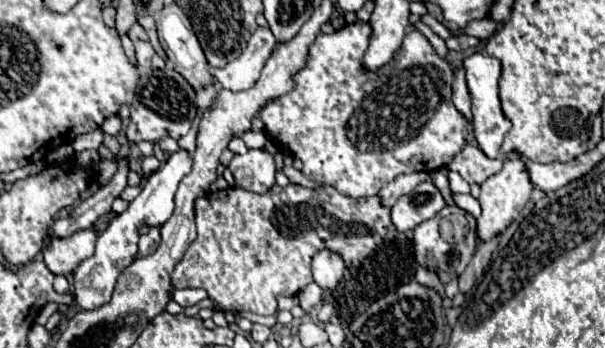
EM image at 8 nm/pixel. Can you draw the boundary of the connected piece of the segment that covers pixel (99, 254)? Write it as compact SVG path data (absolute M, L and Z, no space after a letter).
M178 150L174 152L166 164L162 164L156 172L150 174L148 184L144 190L138 194L134 202L130 202L128 210L124 214L118 214L108 228L98 236L96 240L96 252L94 256L86 258L76 270L74 270L74 294L76 302L84 310L96 310L102 304L108 304L114 292L114 284L118 274L130 266L130 262L136 260L138 254L138 228L142 224L148 226L158 226L160 224L160 214L172 214L174 210L174 194L180 184L180 180L192 170L192 154L188 150Z

